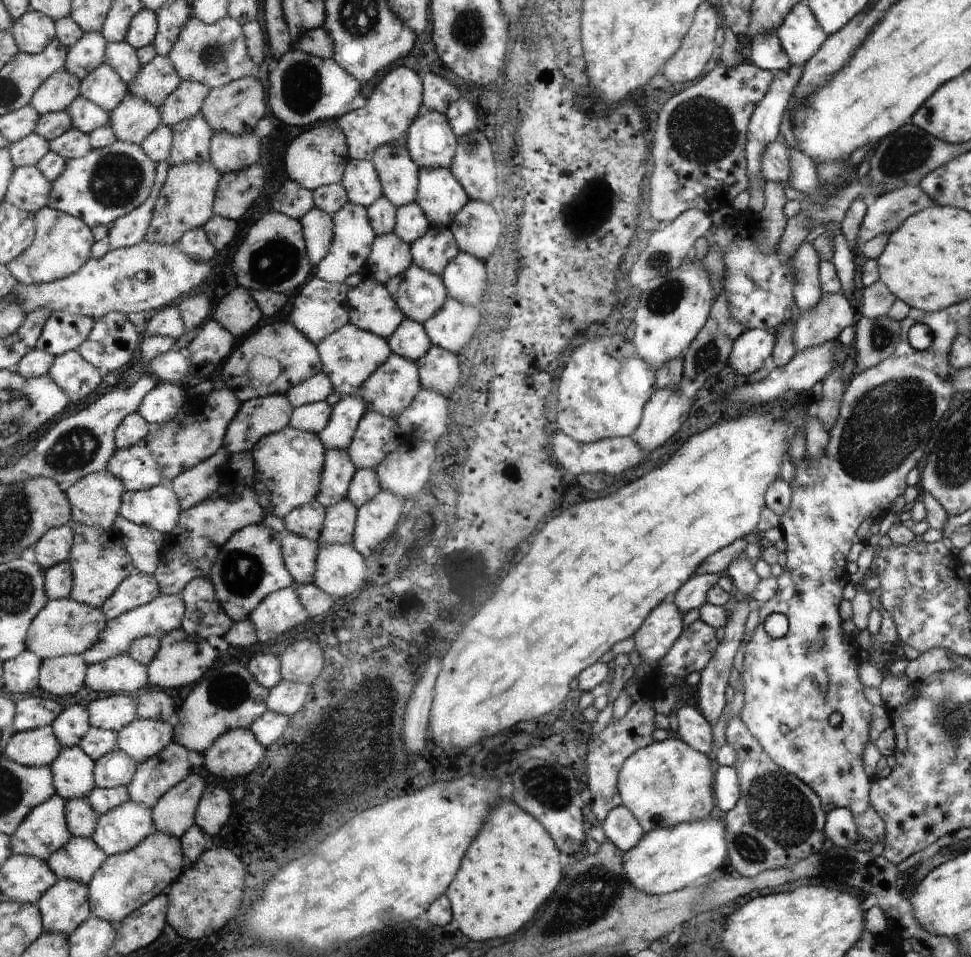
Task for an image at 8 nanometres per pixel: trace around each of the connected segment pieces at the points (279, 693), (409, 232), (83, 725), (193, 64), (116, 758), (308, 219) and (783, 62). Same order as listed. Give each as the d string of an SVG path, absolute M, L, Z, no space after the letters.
M281 680L269 692L267 711L274 711L275 713L286 716L296 714L304 706L304 700L307 700L307 696L310 694L304 684L287 680Z
M410 203L398 208L394 232L410 245L427 234L431 224L419 204Z
M76 704L67 708L53 727L64 748L81 746L84 737L93 727L89 707Z
M228 15L215 25L206 24L203 20L192 17L184 27L179 42L176 43L169 57L183 81L202 83L211 89L227 87L235 80L248 77L255 63L250 55L243 24L232 15Z
M121 748L97 761L95 777L97 786L115 789L129 787L136 776L139 763Z
M312 207L299 221L307 237L312 264L317 265L328 254L333 241L333 217L323 209Z
M776 31L752 37L750 43L752 54L749 61L761 69L778 72L786 70L790 66L789 58L781 47Z

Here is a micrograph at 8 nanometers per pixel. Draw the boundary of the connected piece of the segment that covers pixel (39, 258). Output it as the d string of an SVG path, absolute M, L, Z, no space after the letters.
M51 206L37 212L38 232L35 243L8 266L15 277L25 285L53 283L74 275L86 266L97 243L92 227L80 217L57 211Z

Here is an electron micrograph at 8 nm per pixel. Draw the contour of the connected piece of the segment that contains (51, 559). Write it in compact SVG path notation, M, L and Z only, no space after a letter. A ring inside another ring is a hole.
M72 525L53 528L36 544L37 561L49 570L69 561L75 546L76 536Z

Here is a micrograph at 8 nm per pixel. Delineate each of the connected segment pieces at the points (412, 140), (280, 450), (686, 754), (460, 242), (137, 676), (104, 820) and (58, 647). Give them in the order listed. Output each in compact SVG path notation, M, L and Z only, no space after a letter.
M424 109L408 127L406 147L419 167L450 169L458 138L445 114Z
M288 426L282 431L260 438L253 450L254 484L259 503L266 516L283 519L286 515L316 500L322 486L326 448L317 434Z
M672 735L669 739L653 742L647 747L631 754L622 764L617 776L618 796L621 804L636 817L644 832L654 831L657 828L672 828L686 823L696 823L702 819L710 819L714 810L714 796L712 796L712 766L704 753L692 750L691 745L676 740Z
M469 200L448 225L460 251L486 260L498 244L502 226L490 204Z
M130 654L107 660L106 662L89 665L87 672L87 686L98 692L116 692L116 695L130 692L138 695L151 687L151 673L149 667L139 660L134 660Z
M130 800L115 811L101 815L93 838L109 855L119 855L130 852L158 831L155 809Z
M72 597L51 600L47 607L36 617L28 637L28 646L44 659L61 657L62 655L83 655L100 640L100 635L109 623L107 613L103 609L82 604Z

